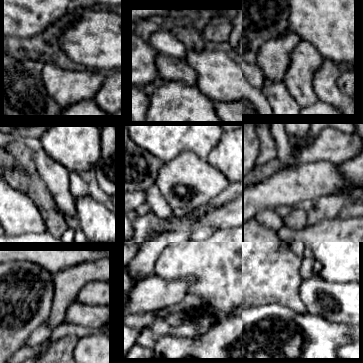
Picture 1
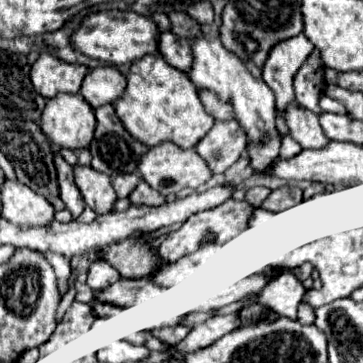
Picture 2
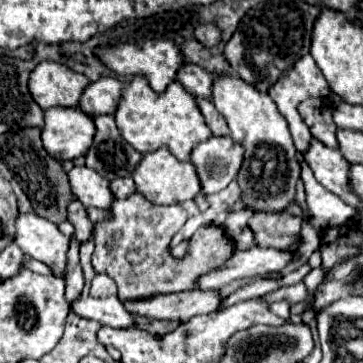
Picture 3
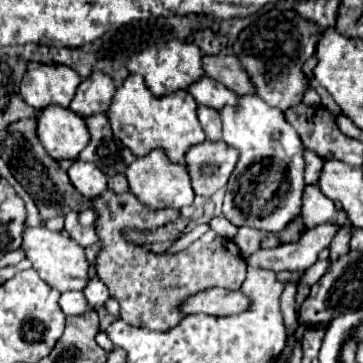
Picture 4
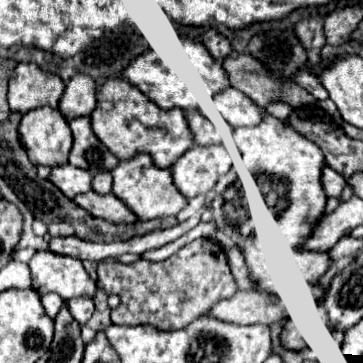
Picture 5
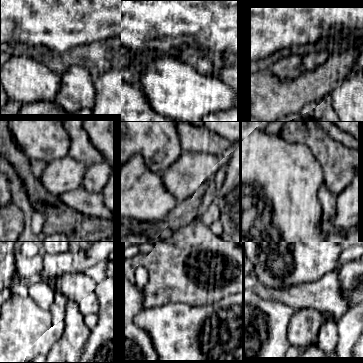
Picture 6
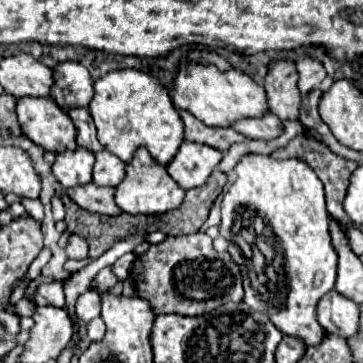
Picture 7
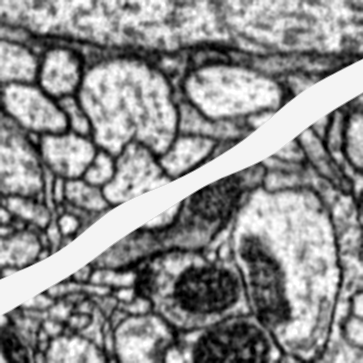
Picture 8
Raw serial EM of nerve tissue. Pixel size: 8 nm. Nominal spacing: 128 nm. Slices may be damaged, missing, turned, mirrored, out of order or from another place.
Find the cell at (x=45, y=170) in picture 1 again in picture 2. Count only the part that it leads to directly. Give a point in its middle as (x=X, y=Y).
(x=73, y=197)

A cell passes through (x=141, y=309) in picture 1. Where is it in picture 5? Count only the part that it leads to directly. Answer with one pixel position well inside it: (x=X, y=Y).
(x=354, y=213)

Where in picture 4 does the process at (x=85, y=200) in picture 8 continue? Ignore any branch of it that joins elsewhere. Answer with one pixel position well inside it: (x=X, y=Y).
(x=149, y=285)

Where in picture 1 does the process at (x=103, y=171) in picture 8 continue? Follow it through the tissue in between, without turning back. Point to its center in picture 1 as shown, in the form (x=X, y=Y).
(x=133, y=200)

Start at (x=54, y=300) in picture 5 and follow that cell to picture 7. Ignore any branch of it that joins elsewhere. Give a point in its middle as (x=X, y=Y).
(x=52, y=291)

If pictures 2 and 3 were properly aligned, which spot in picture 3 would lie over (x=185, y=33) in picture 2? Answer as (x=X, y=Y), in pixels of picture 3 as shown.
(x=192, y=51)

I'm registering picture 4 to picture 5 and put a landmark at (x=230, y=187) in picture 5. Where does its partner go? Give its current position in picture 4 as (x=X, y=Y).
(x=233, y=186)

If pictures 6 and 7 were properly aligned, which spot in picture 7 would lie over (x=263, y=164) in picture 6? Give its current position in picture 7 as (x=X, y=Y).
(x=262, y=171)

